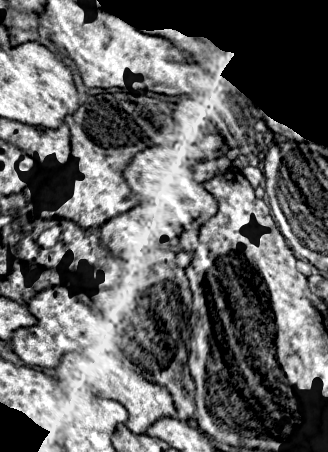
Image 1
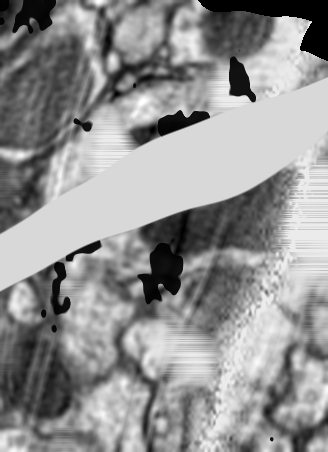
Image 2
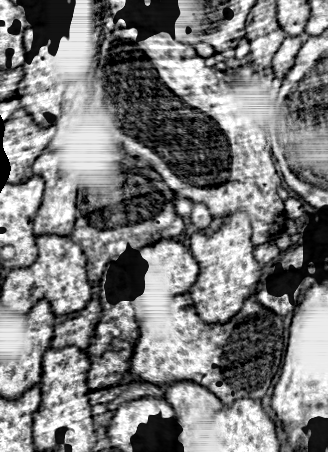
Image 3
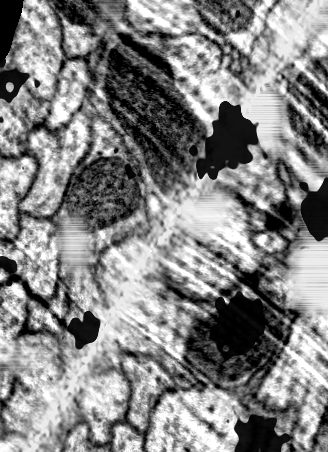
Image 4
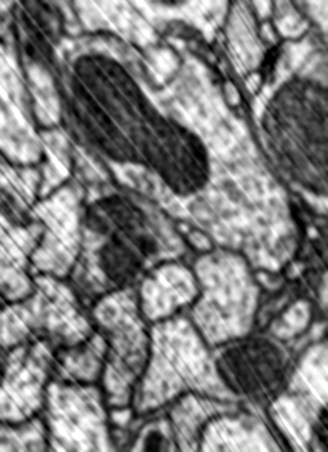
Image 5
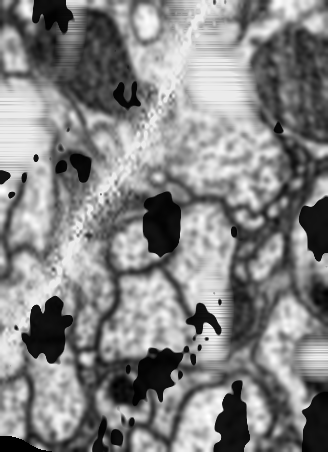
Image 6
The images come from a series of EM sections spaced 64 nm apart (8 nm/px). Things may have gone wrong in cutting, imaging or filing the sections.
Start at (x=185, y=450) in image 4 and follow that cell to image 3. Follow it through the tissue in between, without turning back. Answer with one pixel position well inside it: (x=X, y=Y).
(x=241, y=450)

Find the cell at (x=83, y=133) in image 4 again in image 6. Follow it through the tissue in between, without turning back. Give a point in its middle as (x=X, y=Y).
(x=35, y=218)

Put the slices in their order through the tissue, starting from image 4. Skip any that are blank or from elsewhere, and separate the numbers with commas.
4, 3, 1, 2, 5, 6

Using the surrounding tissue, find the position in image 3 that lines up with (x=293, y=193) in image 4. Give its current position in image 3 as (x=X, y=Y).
(x=286, y=201)

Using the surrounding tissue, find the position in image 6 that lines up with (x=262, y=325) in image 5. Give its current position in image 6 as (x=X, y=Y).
(x=239, y=266)

